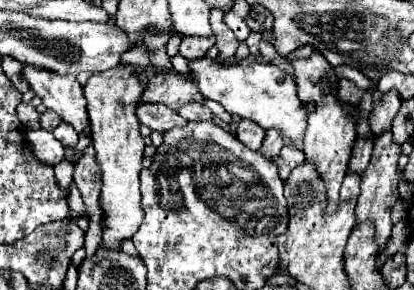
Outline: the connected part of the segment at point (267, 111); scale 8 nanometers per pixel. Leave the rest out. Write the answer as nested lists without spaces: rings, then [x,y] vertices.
[[[195,59],[189,61],[191,67],[191,75],[201,91],[201,95],[205,99],[213,99],[217,103],[221,103],[225,107],[225,111],[229,111],[231,115],[239,115],[241,119],[251,119],[257,125],[261,125],[263,129],[277,129],[281,131],[283,137],[291,139],[291,141],[301,141],[303,133],[305,133],[307,126],[307,113],[313,109],[313,103],[303,103],[297,95],[297,85],[293,81],[291,75],[287,75],[285,71],[281,71],[277,65],[273,63],[259,63],[253,59],[245,59],[245,61],[237,61],[237,63],[229,63],[229,65],[221,65],[215,63],[213,59]]]

